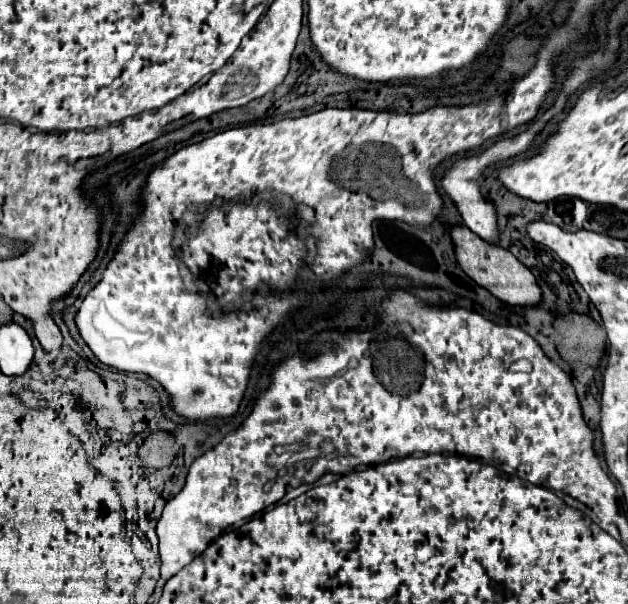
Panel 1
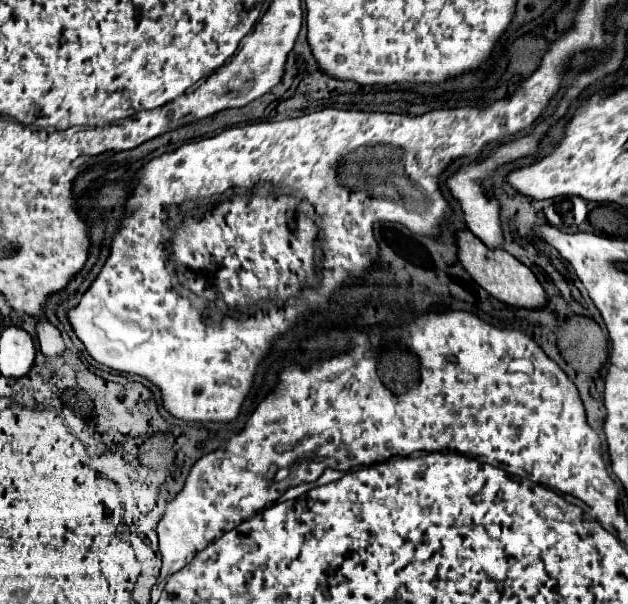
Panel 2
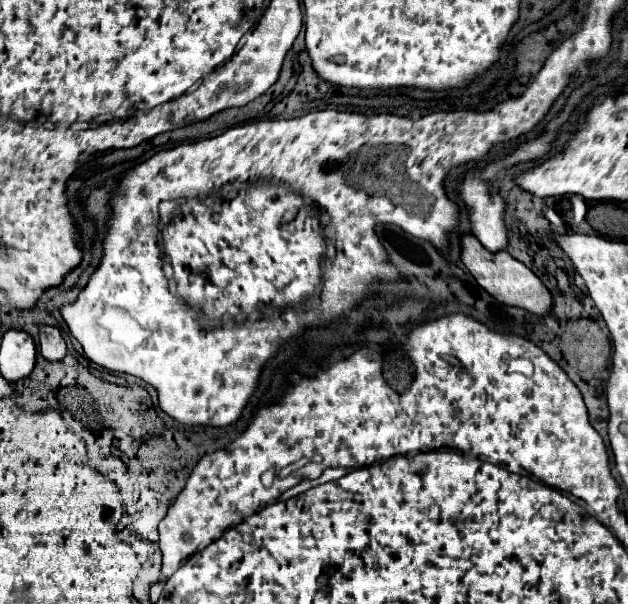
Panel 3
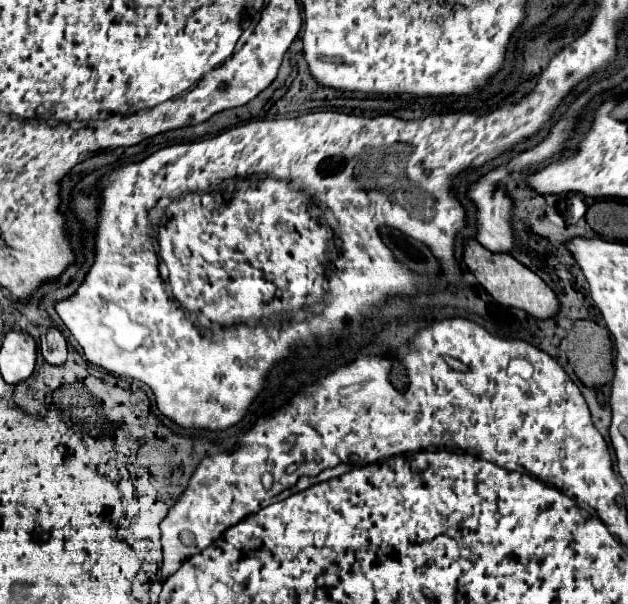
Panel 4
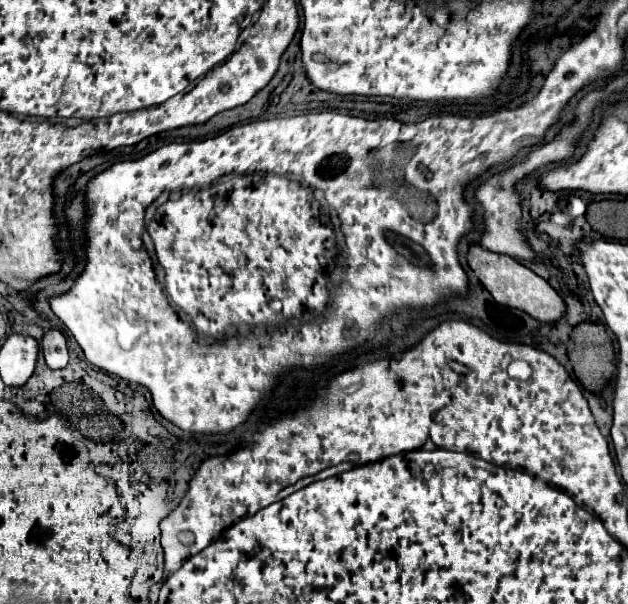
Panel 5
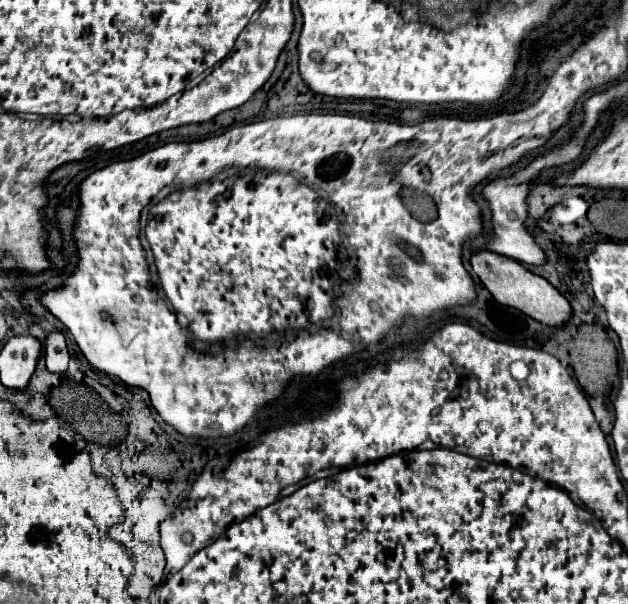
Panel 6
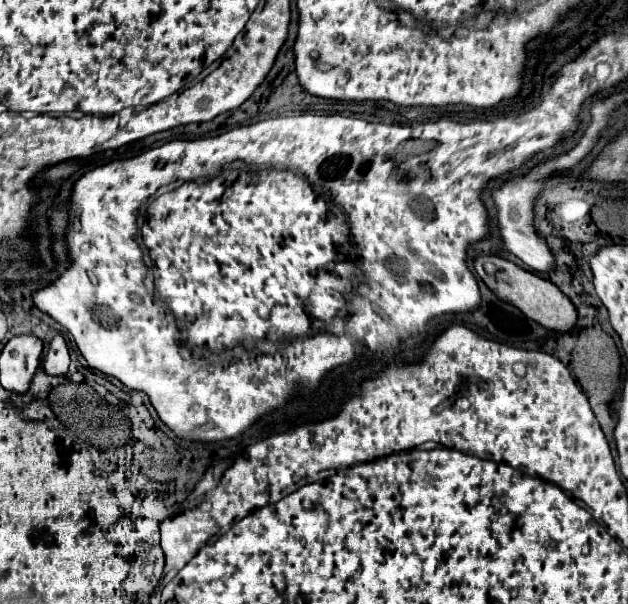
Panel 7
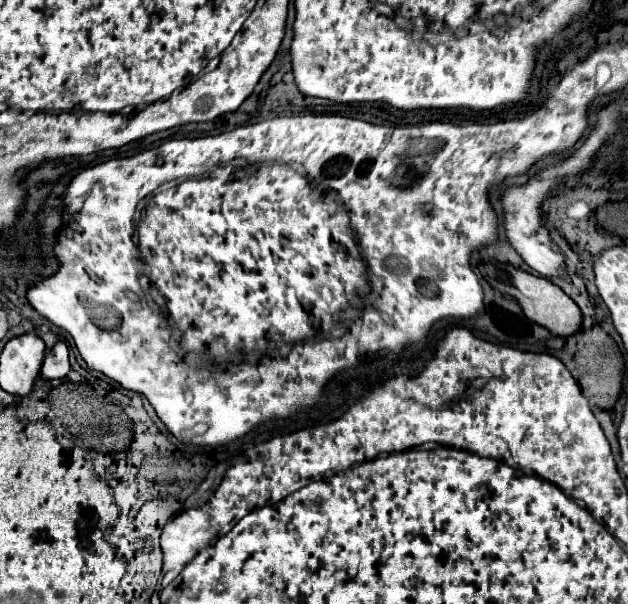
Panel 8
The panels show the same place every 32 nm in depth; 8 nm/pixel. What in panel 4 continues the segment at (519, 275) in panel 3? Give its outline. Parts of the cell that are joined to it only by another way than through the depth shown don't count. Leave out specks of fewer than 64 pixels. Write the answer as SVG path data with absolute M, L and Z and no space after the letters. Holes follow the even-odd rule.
M468 240L466 252L464 252L464 262L498 304L520 308L538 320L548 320L548 318L558 316L560 300L556 298L554 290L540 276L536 276L530 268L520 264L514 256L494 254L490 250L484 250L484 246L478 244L476 240Z

